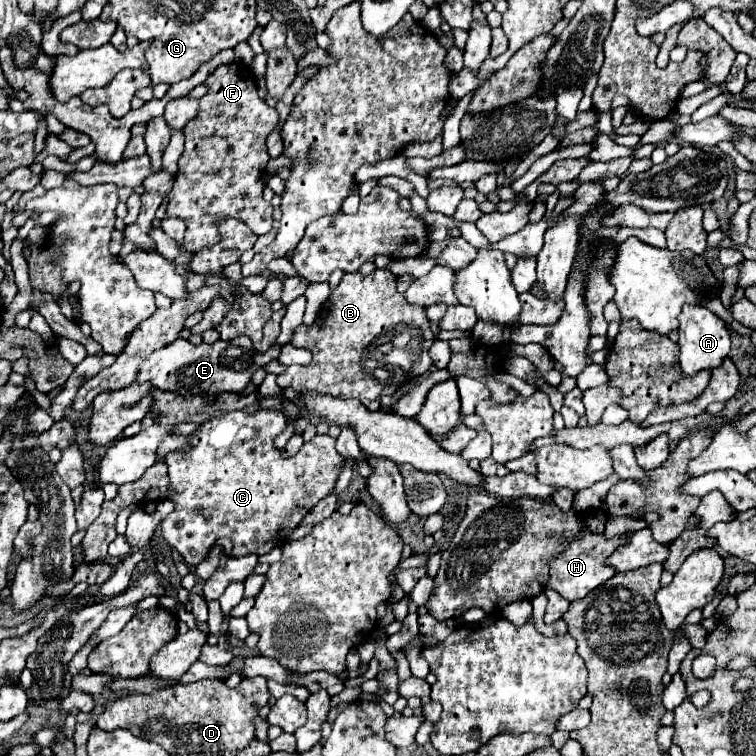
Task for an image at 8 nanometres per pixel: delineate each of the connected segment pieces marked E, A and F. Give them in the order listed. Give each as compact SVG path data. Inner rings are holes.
M243 335L231 341L219 339L213 345L207 343L193 345L187 339L177 339L175 343L163 347L161 351L153 351L149 359L145 359L145 363L139 369L137 381L139 383L149 381L153 383L153 387L161 391L177 391L179 395L215 395L215 393L219 395L225 391L239 393L249 385L255 369L277 359L279 351L281 345L275 343L265 353L255 353L253 341Z
M695 305L695 307L683 307L683 313L679 315L679 365L685 375L697 375L703 369L717 369L717 365L723 363L723 359L729 355L731 339L725 323L711 313L709 309Z
M237 63L219 65L205 85L207 93L199 99L201 111L183 129L185 149L173 189L167 195L167 215L181 217L187 223L183 241L187 251L213 247L221 239L221 219L235 217L255 235L269 233L273 225L273 207L263 201L261 193L269 161L265 139L279 121L277 111L257 95L255 77Z

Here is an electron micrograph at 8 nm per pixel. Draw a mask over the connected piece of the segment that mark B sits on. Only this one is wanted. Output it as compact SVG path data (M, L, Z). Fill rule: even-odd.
M375 269L371 275L363 273L345 273L339 287L329 295L323 303L315 325L305 327L299 325L293 333L293 345L305 347L313 353L313 361L307 367L291 365L277 377L279 385L291 385L295 391L317 391L323 395L333 395L339 399L359 399L369 411L379 409L379 399L383 395L393 395L405 381L411 377L421 377L433 365L429 357L429 347L435 341L431 333L431 323L423 307L407 303L405 295L397 291L397 277L391 271Z

